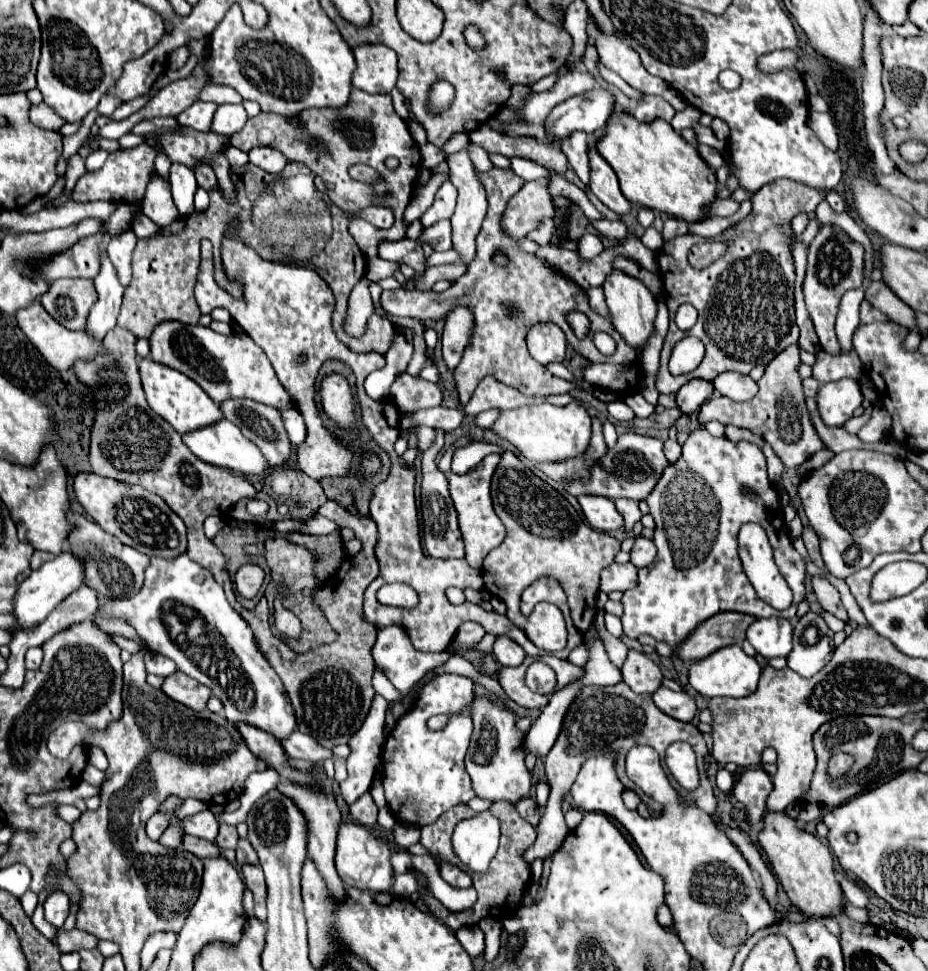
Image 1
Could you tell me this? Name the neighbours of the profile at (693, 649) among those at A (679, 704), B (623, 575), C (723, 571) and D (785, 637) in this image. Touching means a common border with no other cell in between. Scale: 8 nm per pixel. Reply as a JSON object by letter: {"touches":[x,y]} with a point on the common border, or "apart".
{"A":"apart","B":"apart","C":{"touches":[712,616]},"D":{"touches":[747,628]}}

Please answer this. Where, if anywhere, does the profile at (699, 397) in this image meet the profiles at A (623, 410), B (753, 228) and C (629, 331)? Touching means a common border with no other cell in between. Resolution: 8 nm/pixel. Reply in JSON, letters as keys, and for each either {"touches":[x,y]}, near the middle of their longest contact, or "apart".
{"A":"apart","B":{"touches":[694,378]},"C":"apart"}

